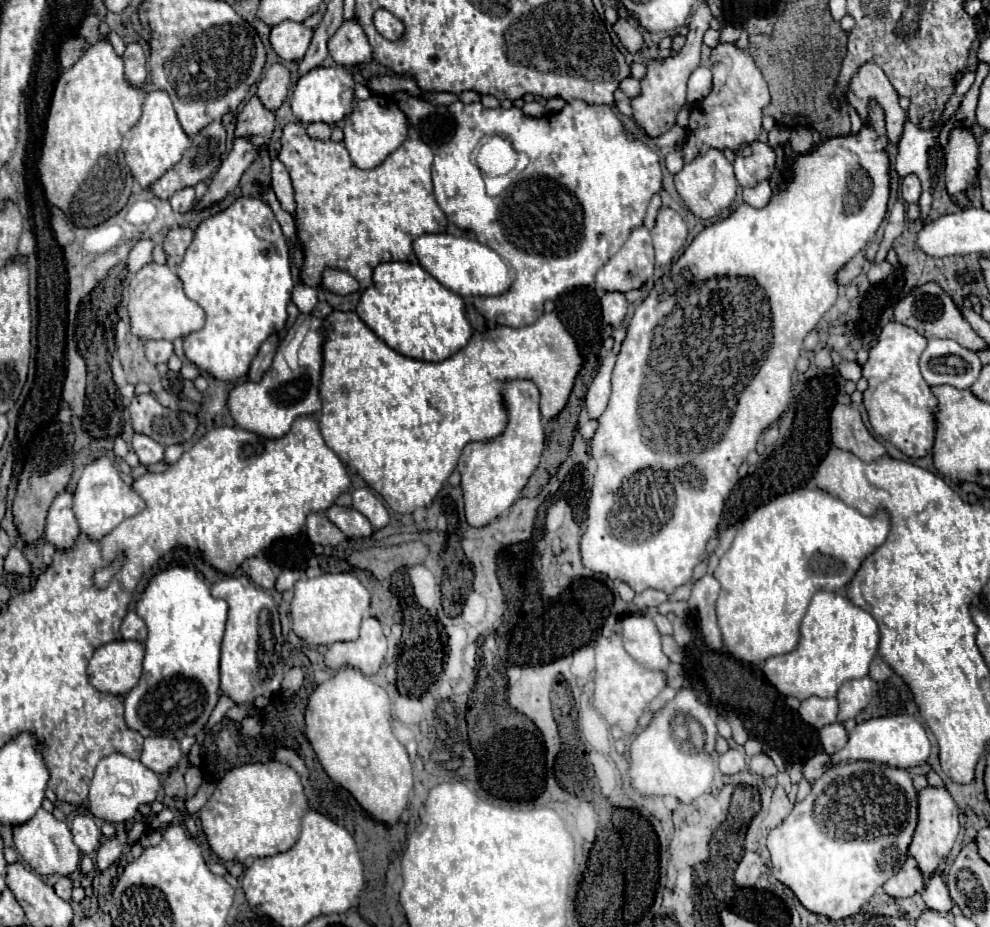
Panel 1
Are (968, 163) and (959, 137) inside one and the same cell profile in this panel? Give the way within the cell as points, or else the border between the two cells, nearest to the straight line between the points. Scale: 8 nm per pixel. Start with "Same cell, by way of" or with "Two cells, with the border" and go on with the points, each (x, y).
Same cell, by way of (959, 150)

